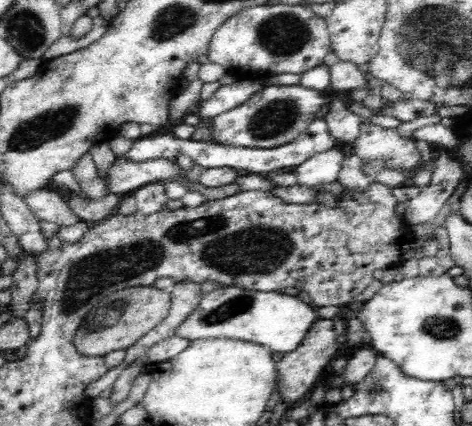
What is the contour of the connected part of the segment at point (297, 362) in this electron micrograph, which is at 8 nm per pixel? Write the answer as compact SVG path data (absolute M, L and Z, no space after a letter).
M334 318L317 319L300 345L284 353L282 359L278 361L278 389L284 401L296 403L311 392L311 389L318 383L320 375L326 373L330 369L331 362L338 357L340 341L334 332Z

